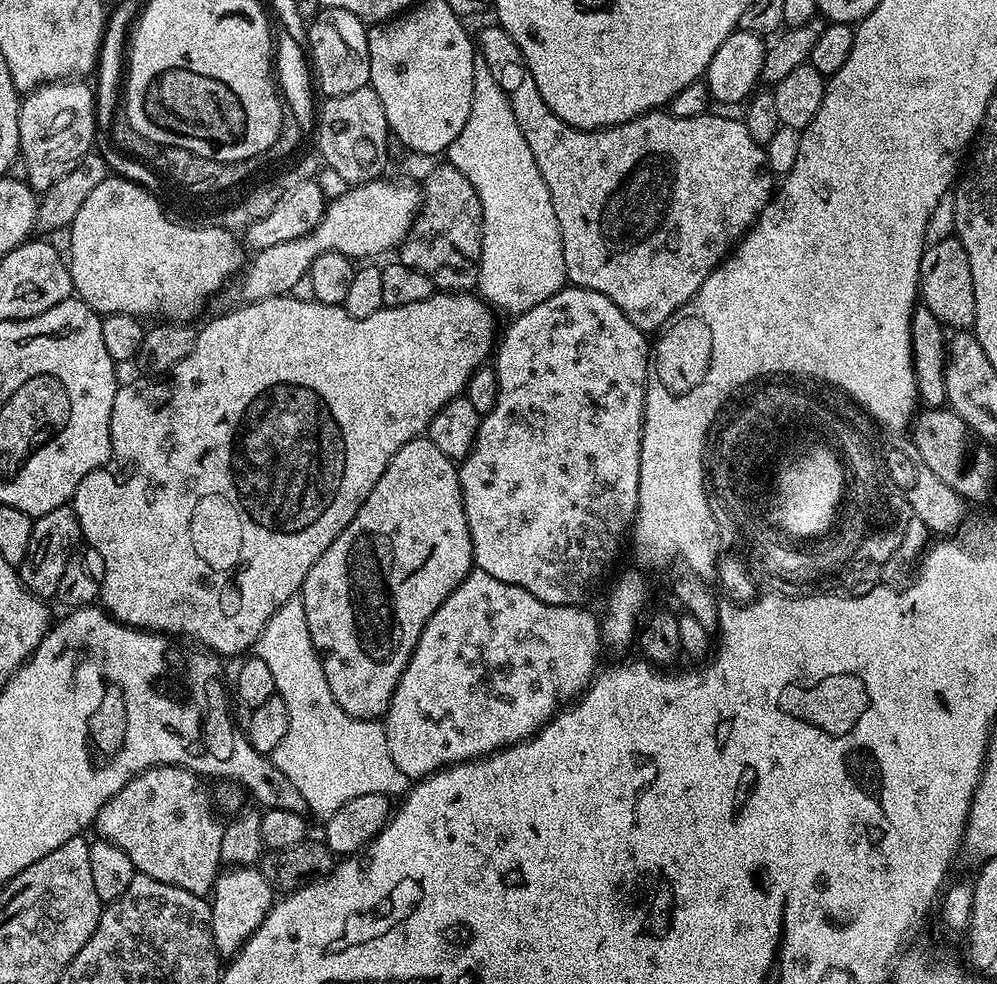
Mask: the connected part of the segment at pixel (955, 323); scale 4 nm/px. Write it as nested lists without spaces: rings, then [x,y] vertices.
[[[955,235],[925,247],[920,259],[918,296],[923,307],[928,308],[945,329],[968,330],[975,325],[974,278],[970,278],[970,258],[966,258],[966,250],[962,250],[962,242]]]

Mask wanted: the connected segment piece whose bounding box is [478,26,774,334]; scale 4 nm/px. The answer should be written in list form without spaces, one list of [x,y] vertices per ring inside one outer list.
[[[499,26],[482,29],[480,40],[478,36],[478,53],[486,58],[486,65],[489,66],[494,81],[509,100],[514,118],[518,122],[518,130],[522,130],[522,138],[526,138],[526,146],[530,146],[530,154],[534,154],[534,162],[550,190],[550,202],[554,202],[554,214],[558,218],[558,230],[562,234],[562,254],[568,280],[577,288],[589,288],[598,294],[606,294],[606,298],[610,298],[610,302],[614,302],[614,306],[618,306],[618,310],[622,310],[622,314],[626,314],[626,318],[630,318],[630,322],[634,322],[638,330],[645,334],[655,333],[691,296],[695,296],[702,282],[706,282],[706,278],[720,265],[720,261],[731,253],[737,241],[755,224],[761,210],[772,199],[774,176],[769,169],[765,149],[754,142],[754,138],[750,138],[750,130],[746,130],[743,119],[731,120],[728,116],[712,116],[713,114],[698,118],[678,118],[664,110],[653,110],[634,120],[627,120],[624,124],[616,124],[613,128],[595,128],[592,132],[585,128],[575,128],[562,122],[562,118],[558,118],[558,114],[554,114],[550,106],[542,102],[534,78],[524,64],[524,55],[506,29]]]

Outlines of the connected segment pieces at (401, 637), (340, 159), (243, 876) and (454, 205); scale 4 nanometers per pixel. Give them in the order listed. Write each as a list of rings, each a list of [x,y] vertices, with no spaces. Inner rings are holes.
[[[427,438],[406,442],[390,458],[390,466],[386,466],[346,530],[310,566],[310,574],[306,574],[304,587],[298,593],[304,601],[306,626],[310,626],[312,645],[320,655],[322,674],[326,674],[334,702],[346,714],[359,720],[374,720],[387,713],[398,678],[402,678],[402,670],[406,670],[426,622],[473,568],[470,526],[462,506],[457,465]]]
[[[371,86],[362,90],[354,90],[350,94],[329,96],[318,108],[318,119],[314,124],[315,147],[320,159],[329,168],[333,168],[346,180],[350,186],[365,184],[371,180],[381,179],[385,175],[384,167],[388,164],[388,140],[390,129],[386,122],[386,110],[382,110],[382,98]]]
[[[232,866],[216,877],[216,884],[210,893],[210,903],[216,953],[221,958],[231,958],[252,937],[254,930],[262,926],[274,903],[274,889],[263,877],[259,867]]]
[[[441,163],[427,180],[423,181],[420,208],[412,220],[408,237],[398,249],[399,263],[426,274],[437,289],[471,293],[480,282],[483,233],[482,206],[474,186],[470,186],[470,178],[466,178],[466,174],[462,174],[462,170],[458,170],[453,164]]]

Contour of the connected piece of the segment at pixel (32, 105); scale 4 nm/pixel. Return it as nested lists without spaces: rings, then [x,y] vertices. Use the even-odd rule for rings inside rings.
[[[80,78],[70,80],[53,80],[50,84],[42,84],[32,89],[21,99],[20,113],[18,114],[18,138],[20,139],[19,159],[24,160],[26,182],[37,194],[43,194],[62,178],[62,174],[70,174],[74,166],[83,156],[93,151],[92,139],[98,134],[96,123],[96,97],[91,87],[84,85]]]

